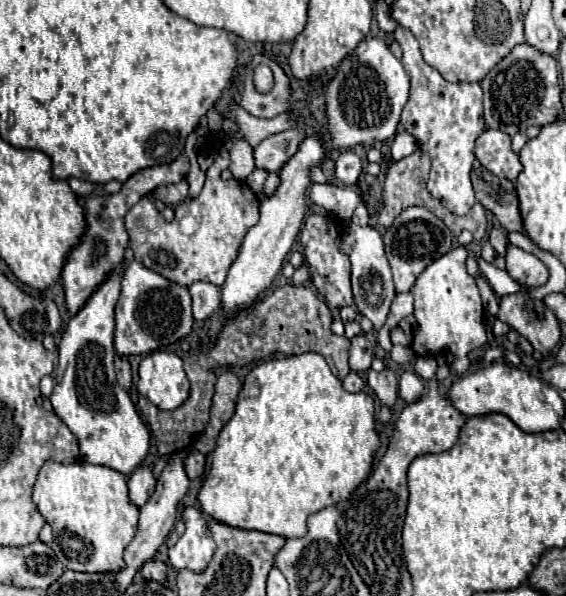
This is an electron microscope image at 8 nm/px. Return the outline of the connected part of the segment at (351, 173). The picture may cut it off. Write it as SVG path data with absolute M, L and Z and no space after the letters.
M343 150L335 162L335 172L337 172L337 180L343 182L345 186L357 184L359 174L363 172L359 156L351 150Z

